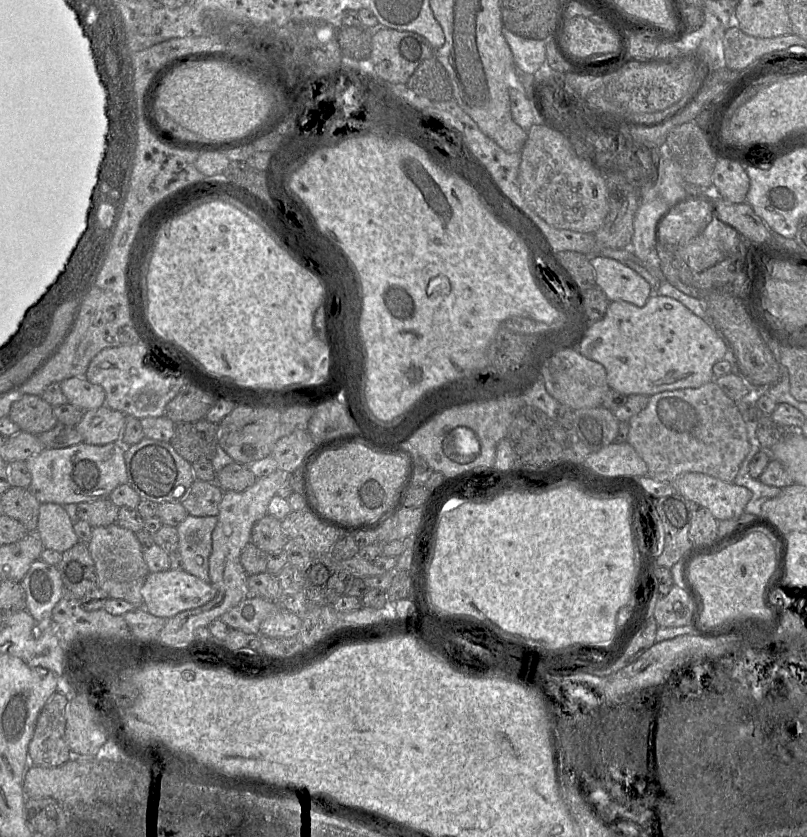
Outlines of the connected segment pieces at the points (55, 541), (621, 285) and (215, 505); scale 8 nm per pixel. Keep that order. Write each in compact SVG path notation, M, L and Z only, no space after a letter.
M54 503L40 504L35 533L44 549L59 553L67 551L79 541L73 529L73 522L63 506Z
M589 257L595 270L596 285L611 301L622 300L642 307L654 289L635 271L608 257Z
M196 479L182 505L189 515L195 517L217 516L223 493L216 482Z

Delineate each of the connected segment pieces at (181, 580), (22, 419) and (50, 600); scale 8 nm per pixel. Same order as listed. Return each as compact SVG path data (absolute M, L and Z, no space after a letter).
M169 569L164 572L149 573L141 588L143 608L153 616L169 619L180 612L203 606L216 595L215 588L184 570Z
M25 394L11 405L8 417L20 431L41 435L58 424L53 408L41 396Z
M34 561L20 586L25 595L25 610L37 622L50 620L52 610L65 589L56 566Z

